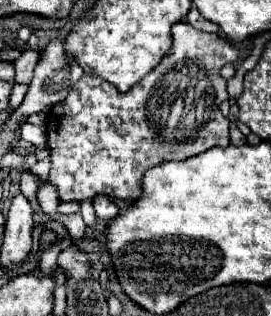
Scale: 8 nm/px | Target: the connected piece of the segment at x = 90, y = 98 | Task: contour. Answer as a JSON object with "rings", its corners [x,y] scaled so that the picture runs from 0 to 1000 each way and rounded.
{"rings":[[[657,66],[642,73],[635,85],[635,149],[627,161],[598,180],[598,193],[524,250],[509,256],[480,288],[465,294],[443,294],[428,288],[428,275],[413,263],[399,263],[391,250],[362,250],[362,237],[325,237],[310,231],[288,263],[273,263],[273,275],[258,282],[258,294],[244,301],[244,313],[229,326],[214,326],[199,345],[177,351],[177,383],[170,383],[170,465],[185,478],[185,579],[199,579],[214,592],[214,611],[221,611],[221,636],[295,636],[295,630],[347,630],[354,617],[406,617],[406,623],[428,623],[428,630],[458,630],[458,636],[502,636],[524,611],[517,598],[517,579],[524,579],[524,554],[583,522],[583,516],[605,516],[605,509],[635,509],[635,503],[694,503],[708,491],[731,491],[745,478],[768,478],[782,465],[841,465],[849,459],[849,434],[841,434],[841,377],[812,358],[812,326],[841,313],[841,288],[834,288],[834,250],[819,250],[812,237],[812,218],[819,206],[834,199],[863,199],[878,187],[878,155],[863,136],[849,136],[841,123],[827,130],[812,117],[812,104],[753,104],[753,98],[731,98],[716,92],[701,73],[686,66]]]}

